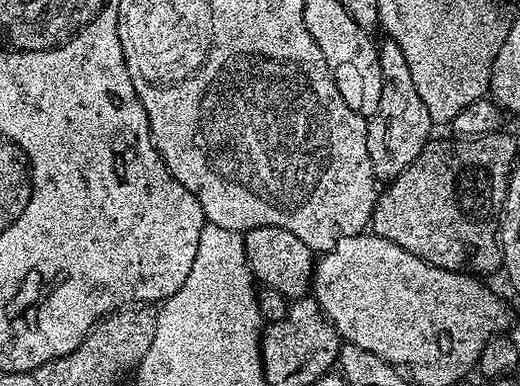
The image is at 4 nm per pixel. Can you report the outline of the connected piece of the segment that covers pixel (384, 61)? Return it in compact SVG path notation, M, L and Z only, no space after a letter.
M384 38L378 44L381 67L381 99L377 111L367 119L367 144L369 161L373 161L373 173L376 180L390 181L396 179L409 165L425 145L433 138L433 122L425 104L421 101L417 88L413 85L409 64L397 41Z

